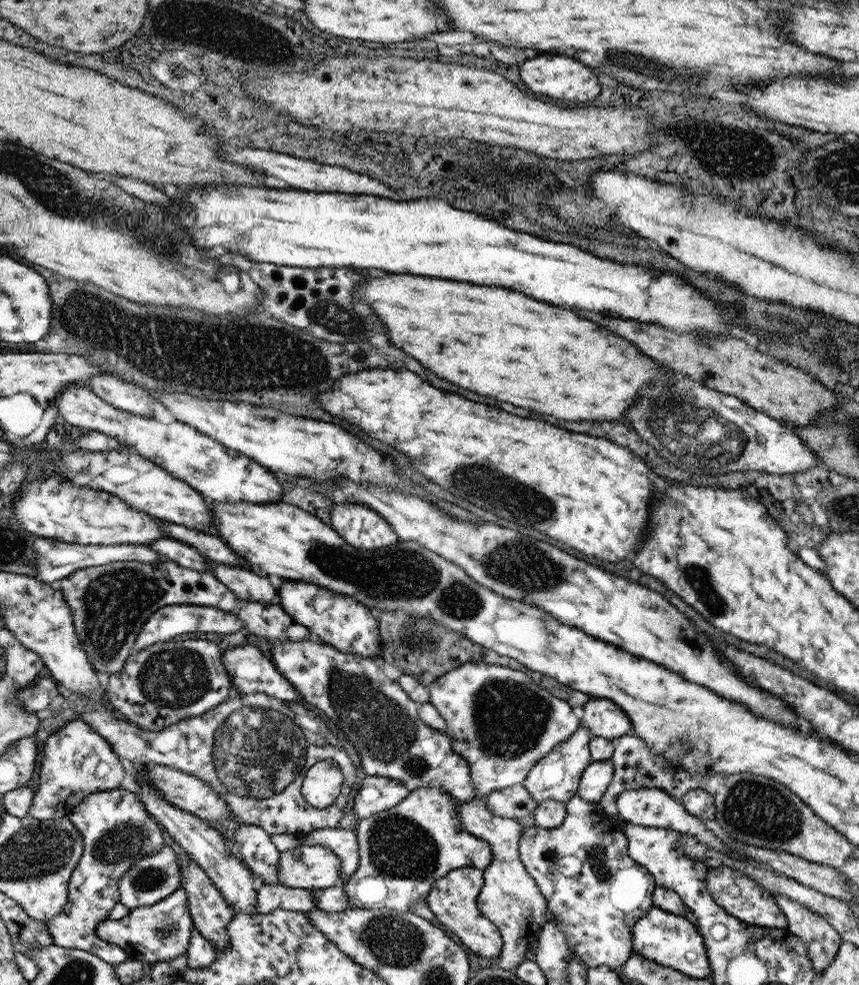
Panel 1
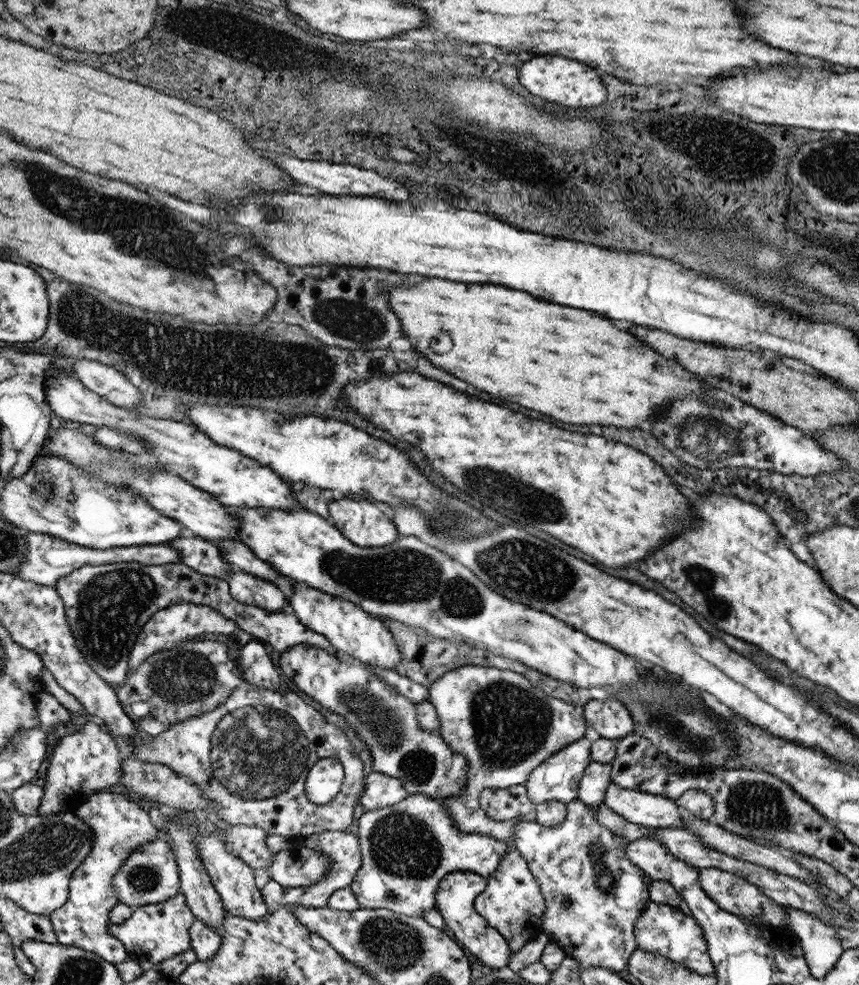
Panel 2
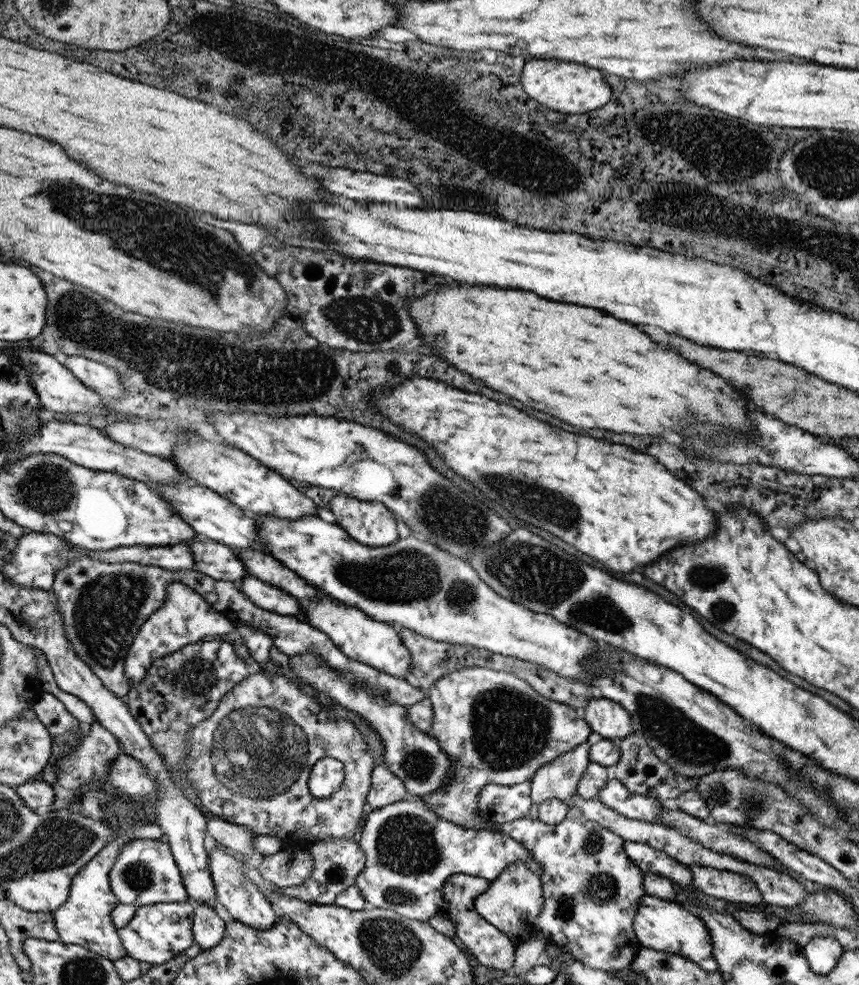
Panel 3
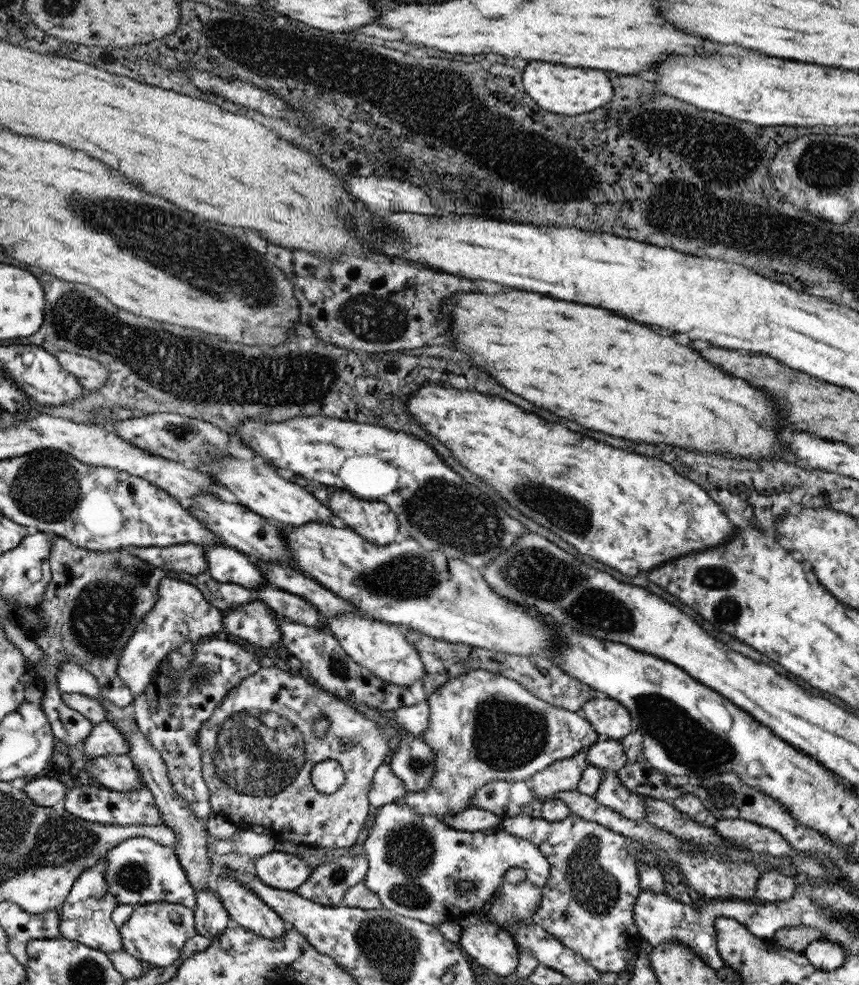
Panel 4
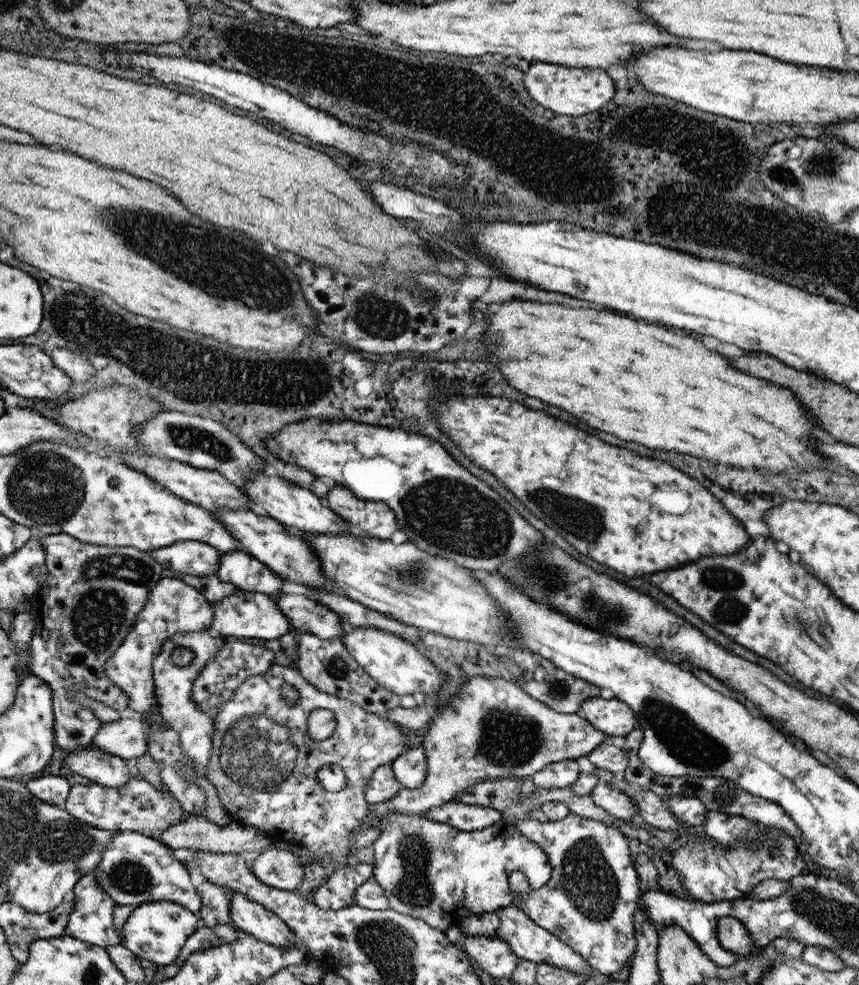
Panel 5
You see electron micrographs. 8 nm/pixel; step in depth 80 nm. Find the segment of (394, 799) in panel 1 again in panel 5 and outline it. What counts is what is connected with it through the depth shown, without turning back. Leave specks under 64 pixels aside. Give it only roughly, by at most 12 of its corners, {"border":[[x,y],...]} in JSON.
{"border":[[391,764],[377,767],[364,786],[365,800],[377,805],[402,789]]}

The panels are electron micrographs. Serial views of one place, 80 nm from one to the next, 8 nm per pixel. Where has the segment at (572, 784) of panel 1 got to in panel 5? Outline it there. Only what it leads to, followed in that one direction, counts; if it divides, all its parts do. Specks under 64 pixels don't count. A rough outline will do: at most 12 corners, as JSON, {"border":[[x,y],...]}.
{"border":[[575,759],[549,763],[531,782],[536,788],[570,788],[579,774]]}

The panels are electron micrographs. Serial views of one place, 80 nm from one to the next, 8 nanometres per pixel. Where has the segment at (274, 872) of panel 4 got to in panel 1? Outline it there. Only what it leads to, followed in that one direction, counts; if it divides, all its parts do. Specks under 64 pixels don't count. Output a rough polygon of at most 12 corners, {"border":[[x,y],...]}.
{"border":[[327,848],[280,854],[279,885],[326,889],[340,876]]}

